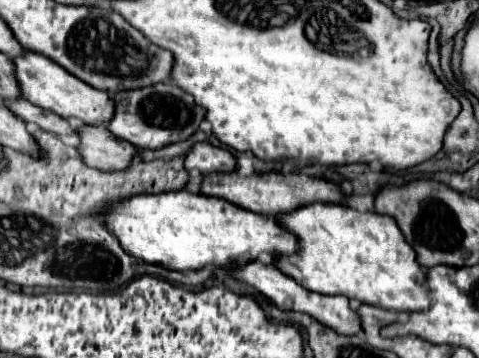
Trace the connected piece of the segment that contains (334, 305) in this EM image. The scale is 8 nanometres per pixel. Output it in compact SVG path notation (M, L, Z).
M252 261L246 263L242 267L236 267L232 271L232 277L236 281L242 281L250 287L254 287L258 293L266 295L270 301L274 301L282 311L298 311L298 313L306 313L310 317L314 317L316 321L322 321L324 325L330 325L330 329L338 331L338 333L350 333L356 335L360 331L360 323L358 317L354 313L354 309L350 309L350 303L344 295L324 295L324 293L314 293L308 291L304 287L300 287L294 279L286 277L284 273L280 273L274 265L266 265L262 261Z

